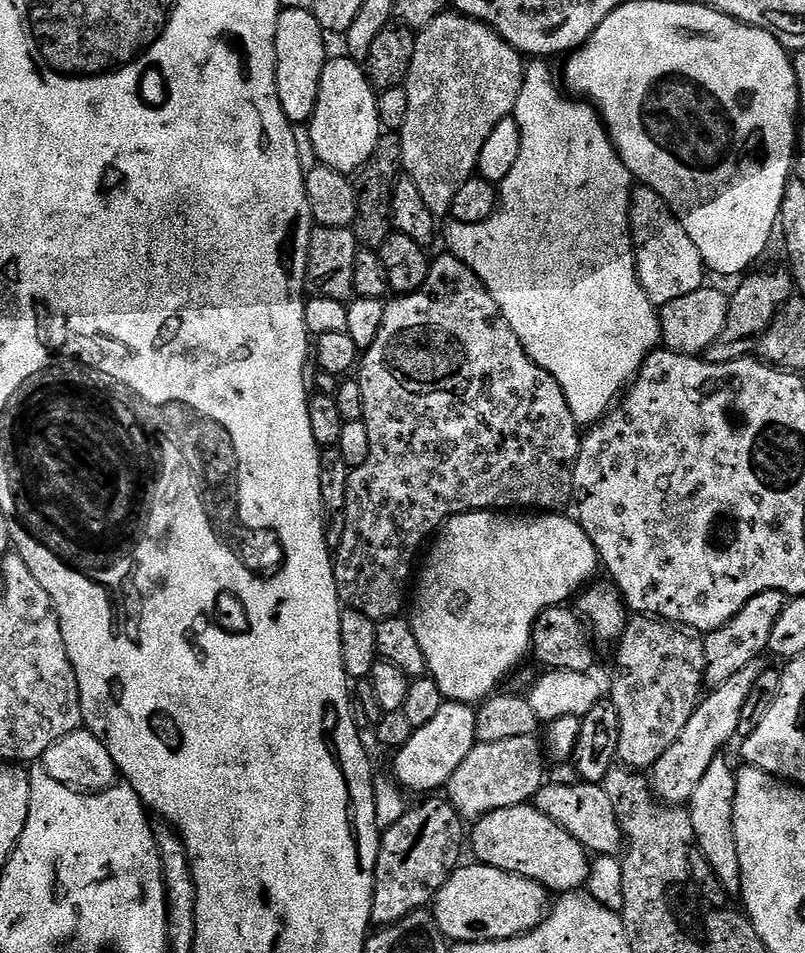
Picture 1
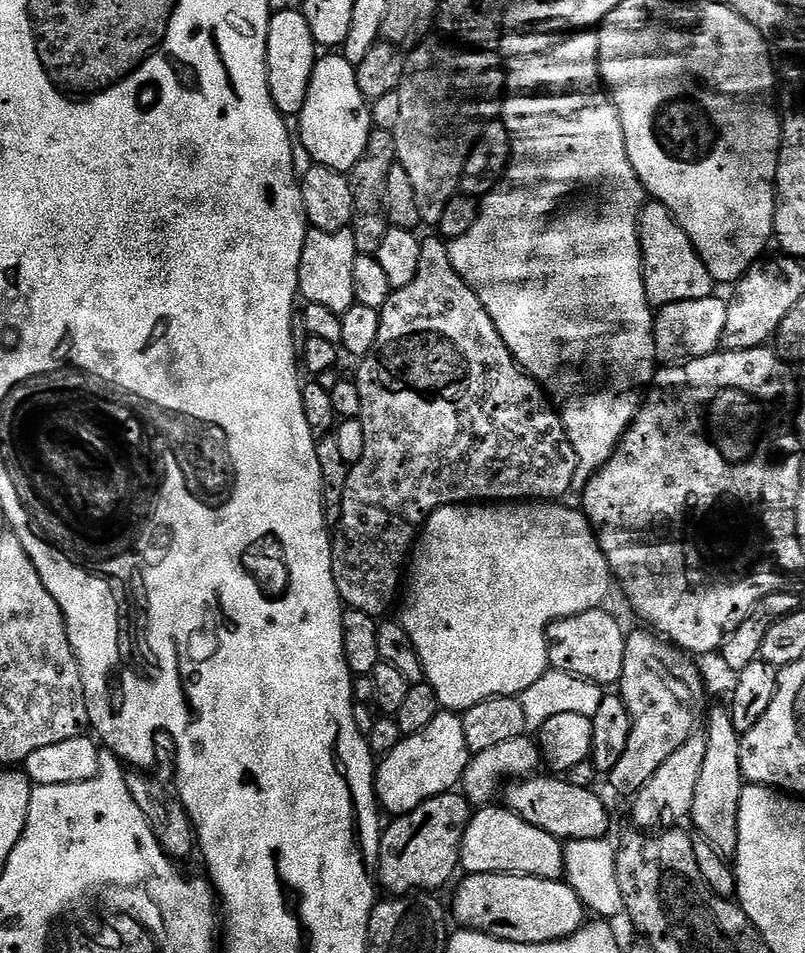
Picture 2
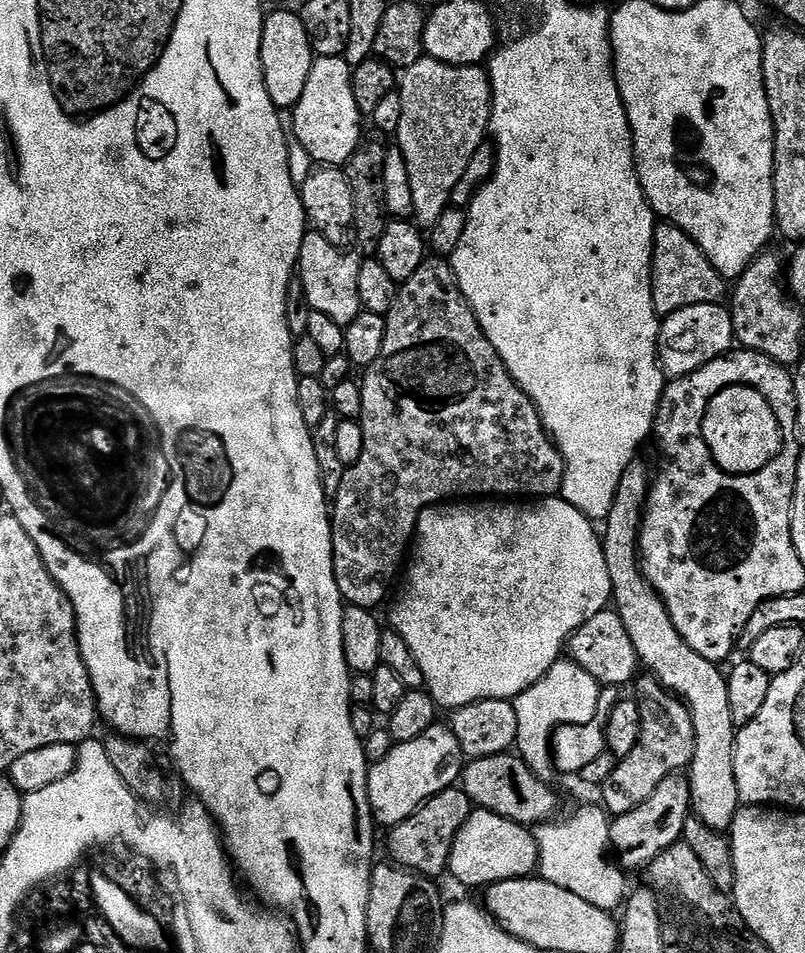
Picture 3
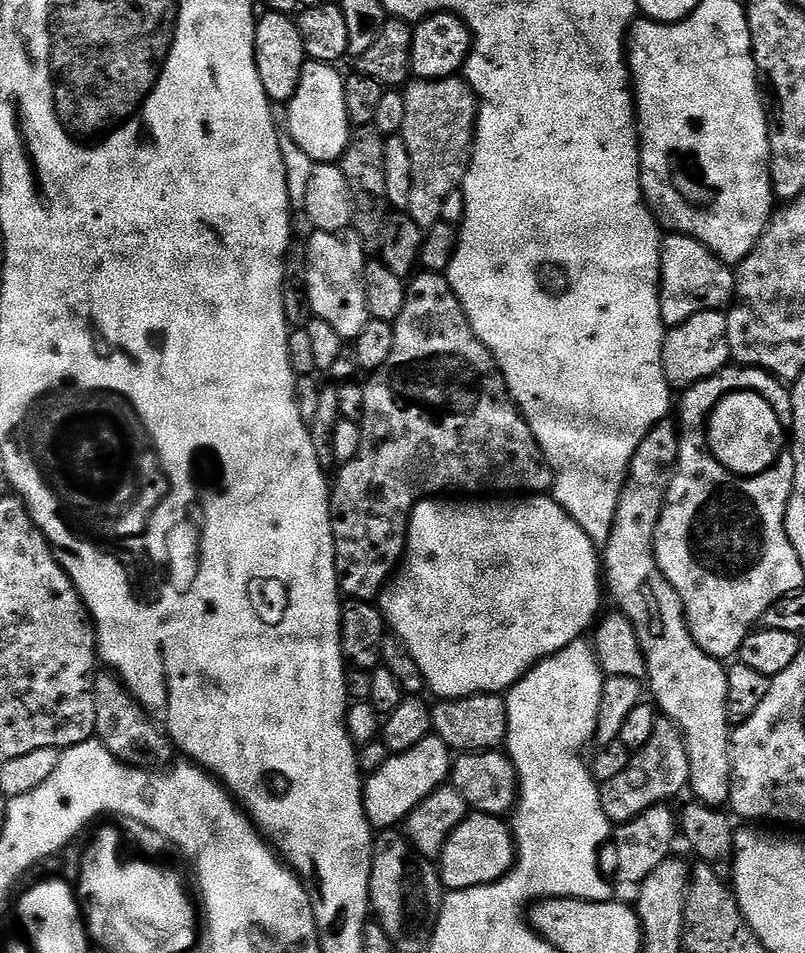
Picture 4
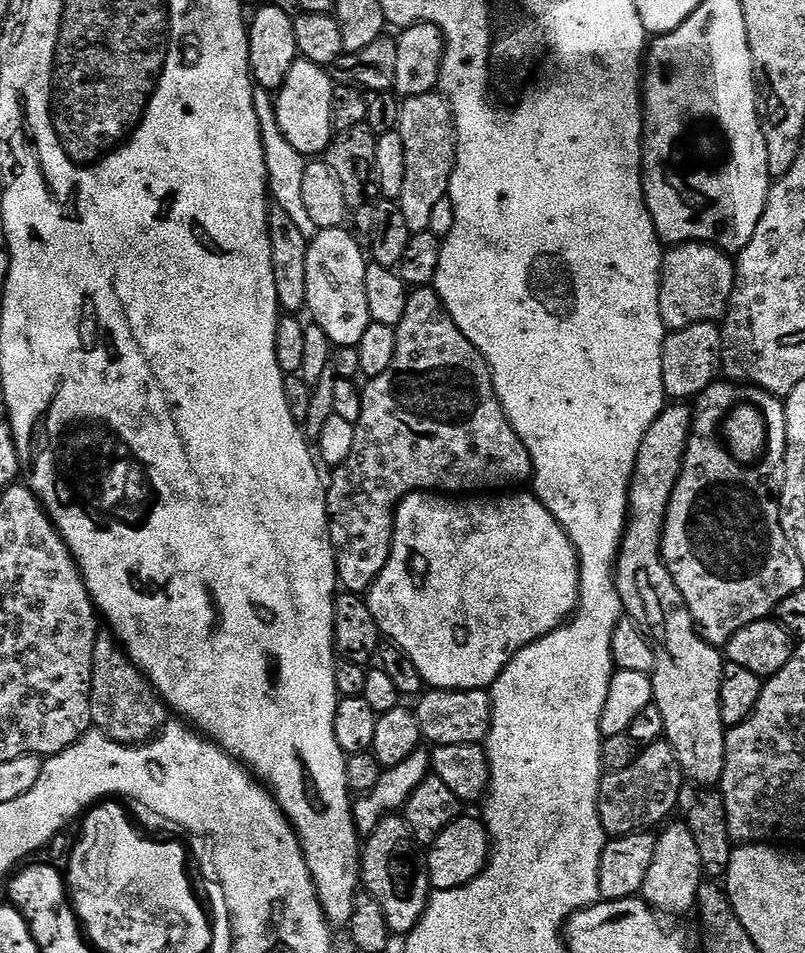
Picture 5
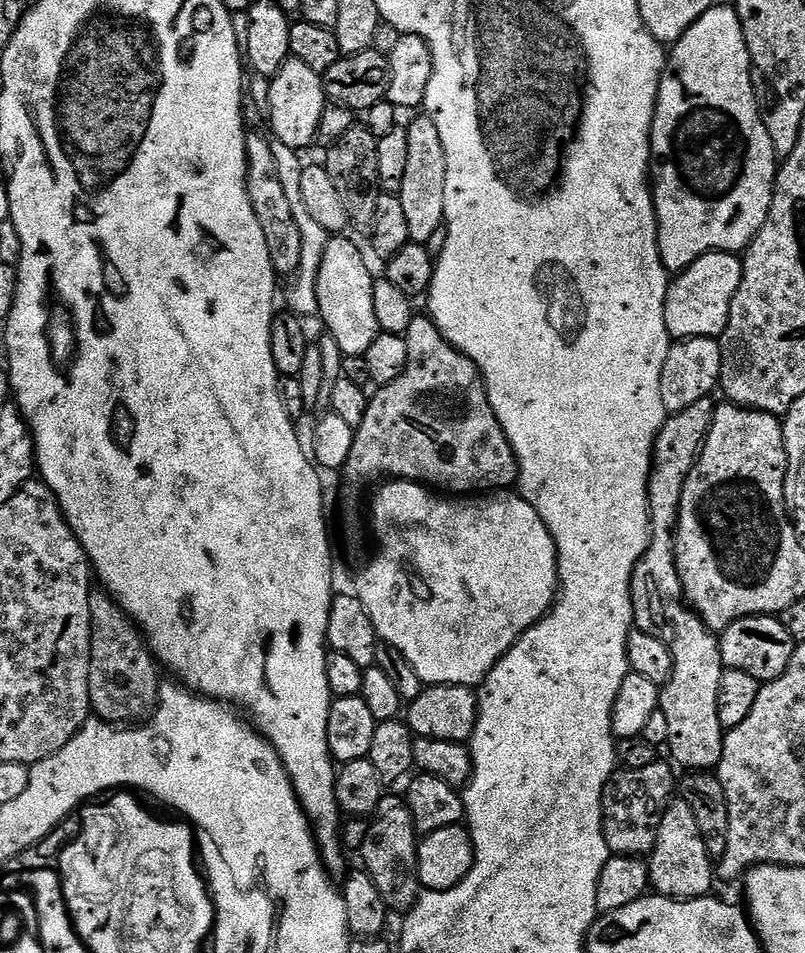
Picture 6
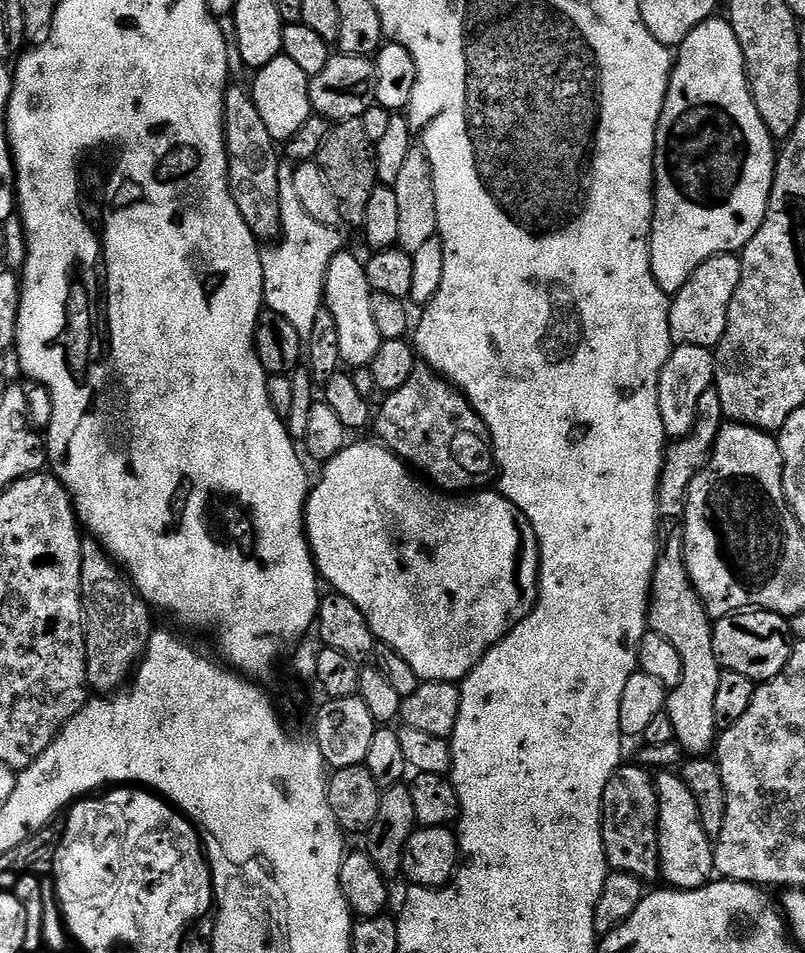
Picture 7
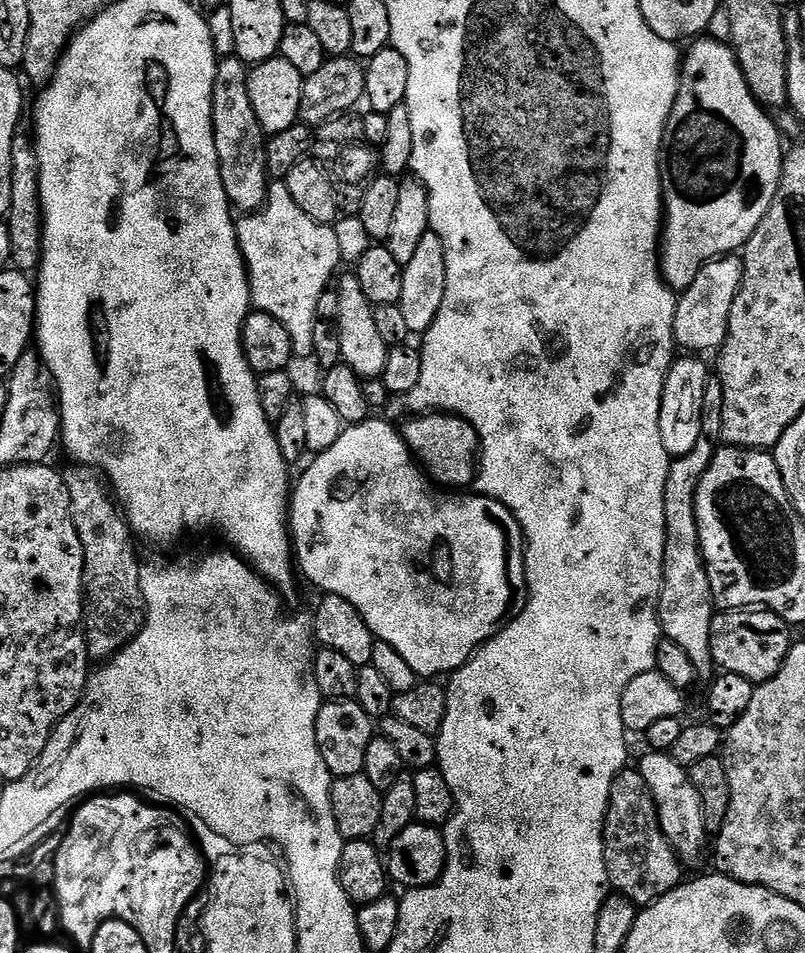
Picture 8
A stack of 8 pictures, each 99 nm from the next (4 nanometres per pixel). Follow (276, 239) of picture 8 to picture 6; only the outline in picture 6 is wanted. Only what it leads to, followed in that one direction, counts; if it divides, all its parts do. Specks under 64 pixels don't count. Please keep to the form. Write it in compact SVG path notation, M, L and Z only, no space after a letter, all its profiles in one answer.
M273 141L271 149L274 159L277 161L278 178L281 179L282 190L285 191L286 198L289 199L290 208L293 211L294 220L301 231L302 239L302 262L298 262L298 270L287 277L288 284L288 304L295 315L301 318L315 317L318 313L318 266L322 266L322 254L326 254L326 246L330 239L330 233L322 229L317 221L306 211L306 206L302 201L302 170L305 165L300 160L301 156L295 149L286 146L280 141Z

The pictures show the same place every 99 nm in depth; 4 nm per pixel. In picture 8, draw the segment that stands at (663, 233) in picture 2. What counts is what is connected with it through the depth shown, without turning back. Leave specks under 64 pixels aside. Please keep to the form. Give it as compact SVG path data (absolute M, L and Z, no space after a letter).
M739 255L720 256L709 264L704 264L702 270L698 270L694 282L690 282L688 289L679 293L672 333L676 344L684 347L685 353L715 353L723 346L730 326L730 306L734 306L734 298L742 286L743 277L744 261Z

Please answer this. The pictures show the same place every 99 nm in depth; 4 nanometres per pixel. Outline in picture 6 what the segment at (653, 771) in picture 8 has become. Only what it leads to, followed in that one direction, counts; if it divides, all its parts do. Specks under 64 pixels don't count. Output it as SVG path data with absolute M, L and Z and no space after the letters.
M683 798L673 799L662 814L656 845L647 857L646 863L649 885L659 895L668 896L672 900L696 900L713 891L714 861L708 855L706 842L702 842L702 830L698 830L694 813Z

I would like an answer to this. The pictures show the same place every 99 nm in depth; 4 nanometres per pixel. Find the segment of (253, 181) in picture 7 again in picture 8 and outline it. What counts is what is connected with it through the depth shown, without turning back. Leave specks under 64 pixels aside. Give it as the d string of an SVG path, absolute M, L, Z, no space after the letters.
M235 54L223 57L216 66L212 95L214 150L218 150L222 186L229 204L240 214L257 212L264 205L270 183L266 166L266 133L250 103L249 71L249 65Z

